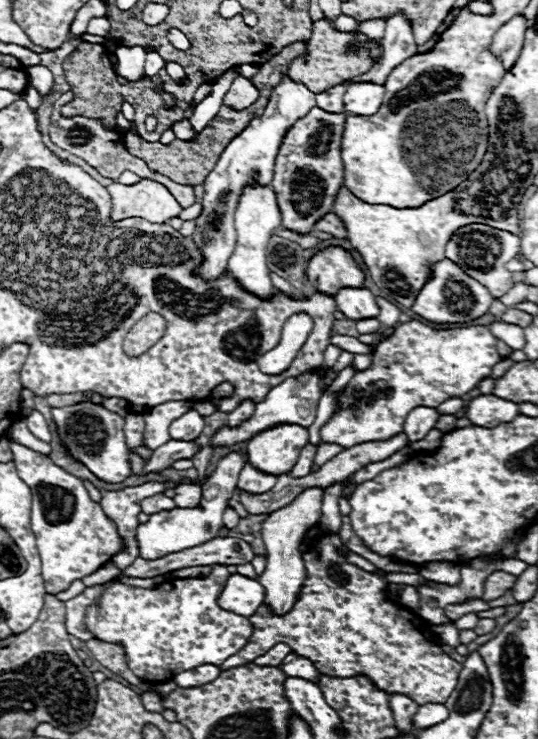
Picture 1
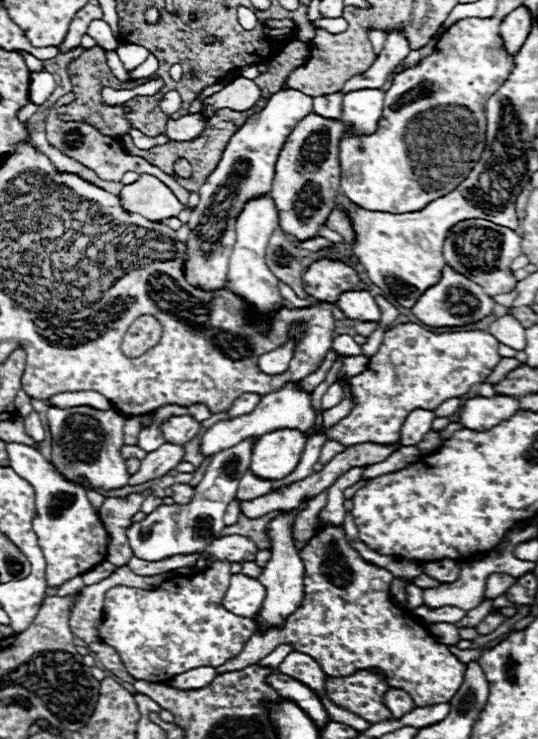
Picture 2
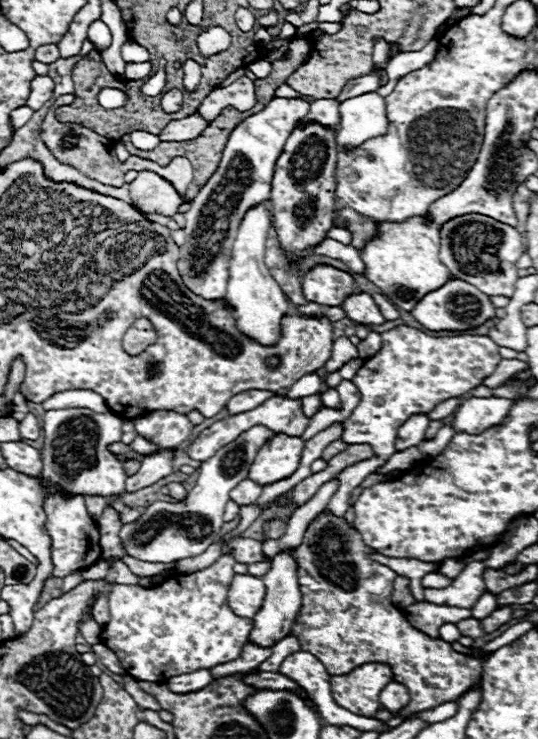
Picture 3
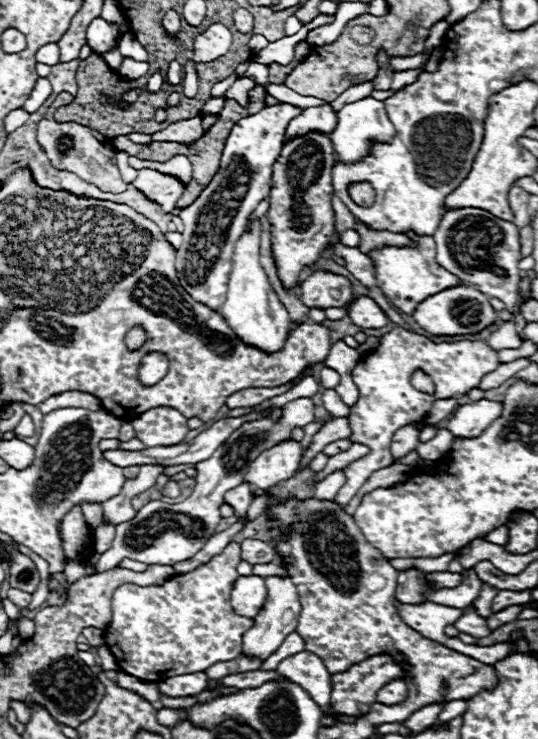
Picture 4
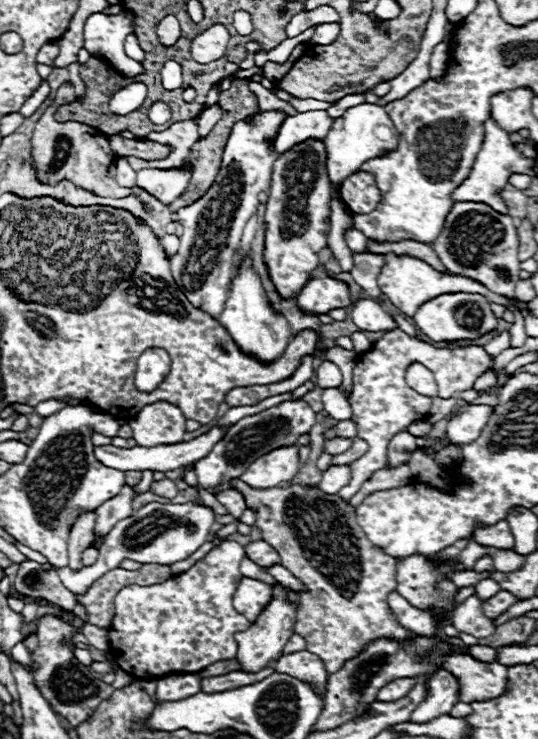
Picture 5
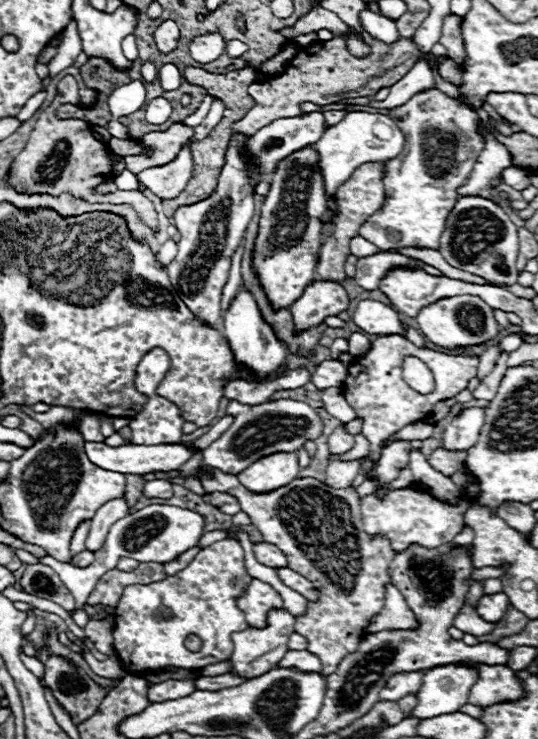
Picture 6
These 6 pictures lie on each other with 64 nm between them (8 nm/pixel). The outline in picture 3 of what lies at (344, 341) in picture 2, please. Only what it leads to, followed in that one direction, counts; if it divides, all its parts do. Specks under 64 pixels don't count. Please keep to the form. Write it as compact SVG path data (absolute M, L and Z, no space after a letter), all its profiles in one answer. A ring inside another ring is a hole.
M338 338L334 342L334 348L332 348L332 356L328 358L326 366L324 368L332 368L332 370L340 370L346 362L358 358L358 350L354 344L350 344L349 338Z

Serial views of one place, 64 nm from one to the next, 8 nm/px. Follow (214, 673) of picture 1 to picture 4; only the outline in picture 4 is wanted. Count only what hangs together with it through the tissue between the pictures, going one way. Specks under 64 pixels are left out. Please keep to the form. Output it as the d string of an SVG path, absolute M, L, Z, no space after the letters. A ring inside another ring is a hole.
M204 672L196 674L182 674L182 676L172 676L166 678L164 682L158 682L158 690L164 696L170 698L184 698L184 696L196 696L206 690L208 676Z

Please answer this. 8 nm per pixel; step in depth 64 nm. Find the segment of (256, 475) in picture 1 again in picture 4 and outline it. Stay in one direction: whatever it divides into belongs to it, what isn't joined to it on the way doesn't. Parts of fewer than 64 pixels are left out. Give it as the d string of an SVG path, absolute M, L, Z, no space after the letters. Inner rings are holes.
M244 482L244 484L232 488L224 494L224 504L230 504L234 508L234 516L238 516L238 518L246 514L252 500L254 500L252 498L252 486L248 482Z

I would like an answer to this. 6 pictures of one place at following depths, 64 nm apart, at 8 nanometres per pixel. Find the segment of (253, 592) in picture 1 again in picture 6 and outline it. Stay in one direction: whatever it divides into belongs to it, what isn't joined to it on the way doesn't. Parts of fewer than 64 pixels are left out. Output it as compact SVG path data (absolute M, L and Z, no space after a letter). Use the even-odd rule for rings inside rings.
M254 580L248 590L238 598L238 608L244 610L248 626L266 628L268 612L272 608L284 608L284 600L270 584Z

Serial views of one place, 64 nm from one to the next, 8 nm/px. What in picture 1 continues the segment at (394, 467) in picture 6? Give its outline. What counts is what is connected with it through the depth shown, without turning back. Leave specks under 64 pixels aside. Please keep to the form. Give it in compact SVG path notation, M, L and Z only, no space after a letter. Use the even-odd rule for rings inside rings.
M416 408L412 410L412 414L408 414L406 422L404 422L404 434L410 442L418 442L422 440L436 424L438 420L438 412L436 410L428 410L428 408Z

